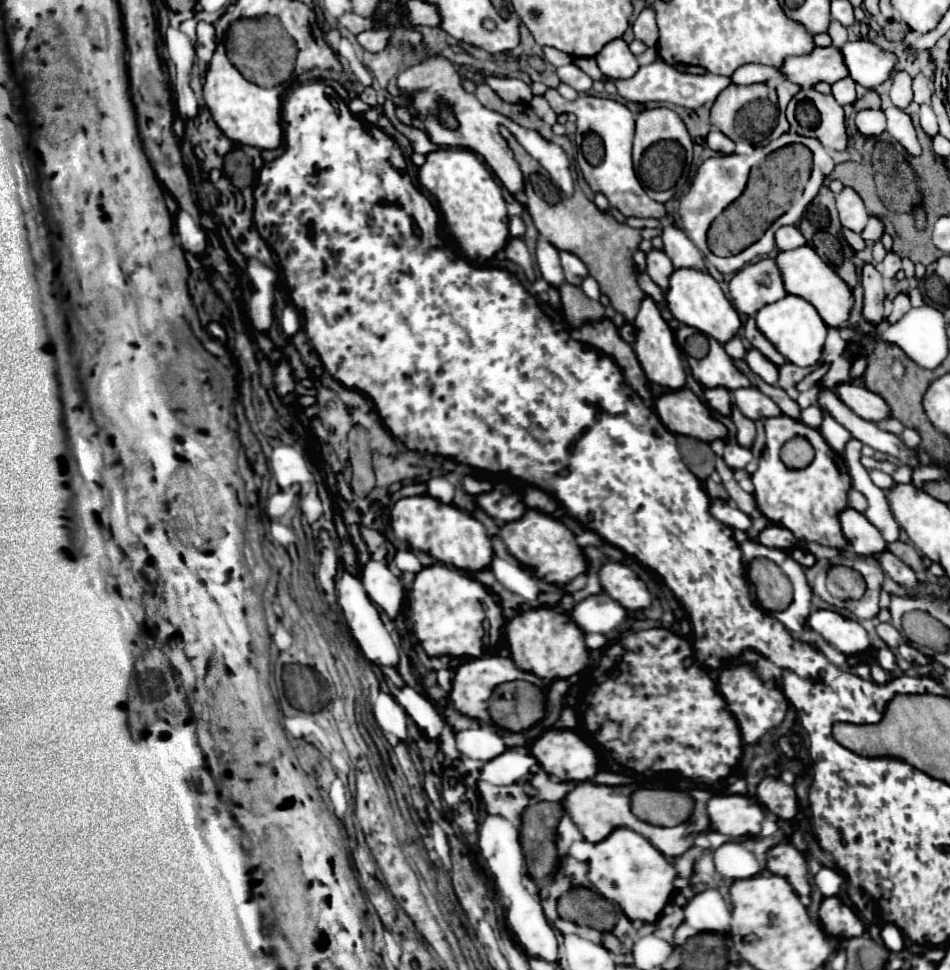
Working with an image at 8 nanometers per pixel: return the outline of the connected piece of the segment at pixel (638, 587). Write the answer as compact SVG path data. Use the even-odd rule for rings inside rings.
M607 561L599 569L599 581L603 591L609 597L613 597L617 603L621 603L625 609L639 611L651 605L651 595L647 591L647 585L623 563Z

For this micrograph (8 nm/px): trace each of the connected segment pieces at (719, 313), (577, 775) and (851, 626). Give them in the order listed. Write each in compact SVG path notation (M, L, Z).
M695 267L675 269L669 277L665 301L667 301L667 307L677 321L681 321L689 327L695 327L709 337L715 337L719 343L729 341L737 333L737 329L741 327L737 311L733 309L733 305L729 303L725 293L721 291L717 279L713 275L709 275L707 271L701 271Z
M551 729L531 747L541 767L561 781L591 781L597 773L595 751L569 729Z
M817 609L809 615L809 625L845 655L855 655L869 647L867 631L837 611Z

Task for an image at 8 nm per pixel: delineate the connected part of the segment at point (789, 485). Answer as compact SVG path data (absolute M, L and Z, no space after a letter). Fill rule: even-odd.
M779 415L779 417L765 419L765 435L767 435L767 445L759 457L757 471L751 475L751 481L755 485L753 495L755 495L757 509L773 523L793 531L797 539L815 541L827 547L843 549L847 541L841 533L839 513L847 507L847 489L851 487L851 477L847 473L847 465L843 457L833 453L827 443L821 443L821 433L817 429L807 427L801 421L797 421L793 423L791 437L801 435L809 443L813 443L815 459L805 469L789 469L779 459L781 443L785 443L785 439L791 439L789 437L789 417Z

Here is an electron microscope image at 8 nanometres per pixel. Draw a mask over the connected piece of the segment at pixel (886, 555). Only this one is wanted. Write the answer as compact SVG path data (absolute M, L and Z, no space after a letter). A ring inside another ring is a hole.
M883 551L879 553L879 563L883 567L883 571L899 585L907 587L907 589L913 589L917 585L917 577L913 573L913 569L909 565L905 565L901 559L897 559L891 551Z

